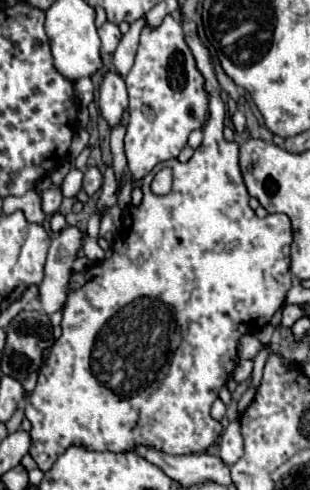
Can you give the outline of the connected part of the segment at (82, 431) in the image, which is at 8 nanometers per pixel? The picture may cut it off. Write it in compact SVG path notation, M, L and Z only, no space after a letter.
M187 39L197 67L205 77L205 89L209 93L209 121L203 127L203 143L195 149L195 155L187 163L179 161L165 161L161 165L169 165L173 169L175 181L173 189L165 197L157 197L149 191L149 175L143 177L141 189L143 189L143 201L139 207L129 207L123 217L123 239L129 239L129 243L123 243L123 253L115 251L109 259L89 267L83 273L73 273L69 281L69 293L65 301L63 321L61 321L61 337L55 341L49 359L41 365L37 373L37 387L33 395L27 399L25 405L25 417L31 421L31 451L29 455L35 459L37 467L45 473L53 467L57 457L69 447L69 445L85 445L93 451L133 451L135 447L153 447L157 451L163 451L167 455L189 455L189 453L203 453L207 447L211 447L219 435L221 435L221 423L211 417L211 405L217 399L219 389L227 383L233 369L237 367L237 341L251 331L259 331L259 317L261 327L265 327L277 309L285 305L285 295L293 283L291 277L291 257L289 247L293 241L291 221L287 215L267 215L265 219L259 219L253 209L249 207L249 193L243 185L241 171L239 171L239 145L235 141L225 141L223 137L223 119L225 119L225 105L219 97L219 83L215 79L211 59L203 43L195 39Z

